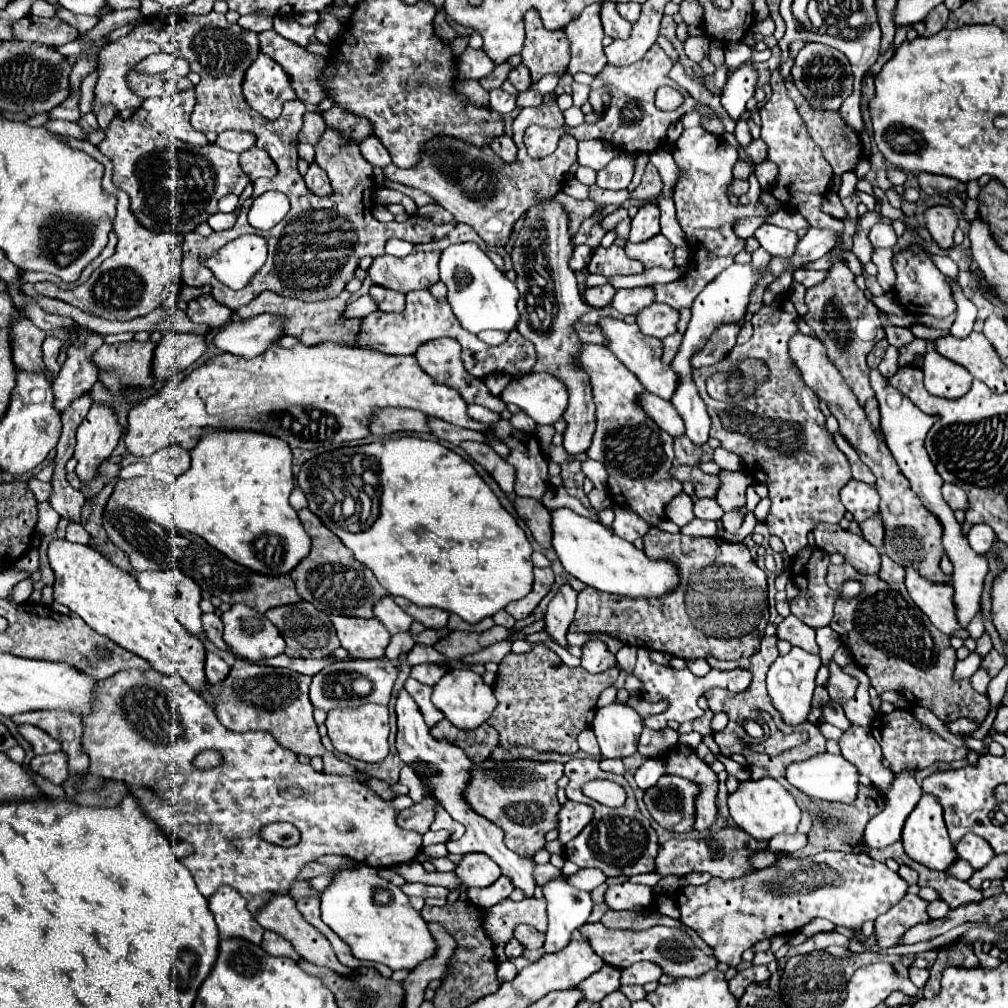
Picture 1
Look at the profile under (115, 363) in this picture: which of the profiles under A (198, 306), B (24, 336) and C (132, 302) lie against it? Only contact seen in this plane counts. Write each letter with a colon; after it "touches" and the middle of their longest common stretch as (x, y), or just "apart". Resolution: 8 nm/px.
A: apart
B: apart
C: apart

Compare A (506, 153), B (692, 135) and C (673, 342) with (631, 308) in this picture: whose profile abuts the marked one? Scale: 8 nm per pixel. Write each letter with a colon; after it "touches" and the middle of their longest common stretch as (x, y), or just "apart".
A: apart
B: touches (654, 293)
C: apart

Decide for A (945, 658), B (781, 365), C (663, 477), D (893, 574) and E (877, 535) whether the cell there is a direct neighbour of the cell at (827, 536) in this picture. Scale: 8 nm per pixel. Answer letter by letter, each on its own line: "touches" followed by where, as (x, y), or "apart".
A: touches (858, 571)
B: touches (825, 523)
C: apart
D: touches (880, 564)
E: touches (871, 544)

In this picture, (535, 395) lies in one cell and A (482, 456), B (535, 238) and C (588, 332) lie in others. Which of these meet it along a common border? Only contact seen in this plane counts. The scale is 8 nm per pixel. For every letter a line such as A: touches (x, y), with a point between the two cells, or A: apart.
A: apart
B: touches (558, 378)
C: apart

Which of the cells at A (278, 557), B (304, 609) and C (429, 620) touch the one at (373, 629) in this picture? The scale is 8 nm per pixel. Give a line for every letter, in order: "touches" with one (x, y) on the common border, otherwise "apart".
A: apart
B: touches (334, 630)
C: apart

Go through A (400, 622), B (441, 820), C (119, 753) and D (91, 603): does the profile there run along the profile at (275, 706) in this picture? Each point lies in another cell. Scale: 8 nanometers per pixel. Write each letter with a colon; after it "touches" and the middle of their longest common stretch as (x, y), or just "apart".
A: apart
B: apart
C: touches (254, 730)
D: touches (211, 695)

